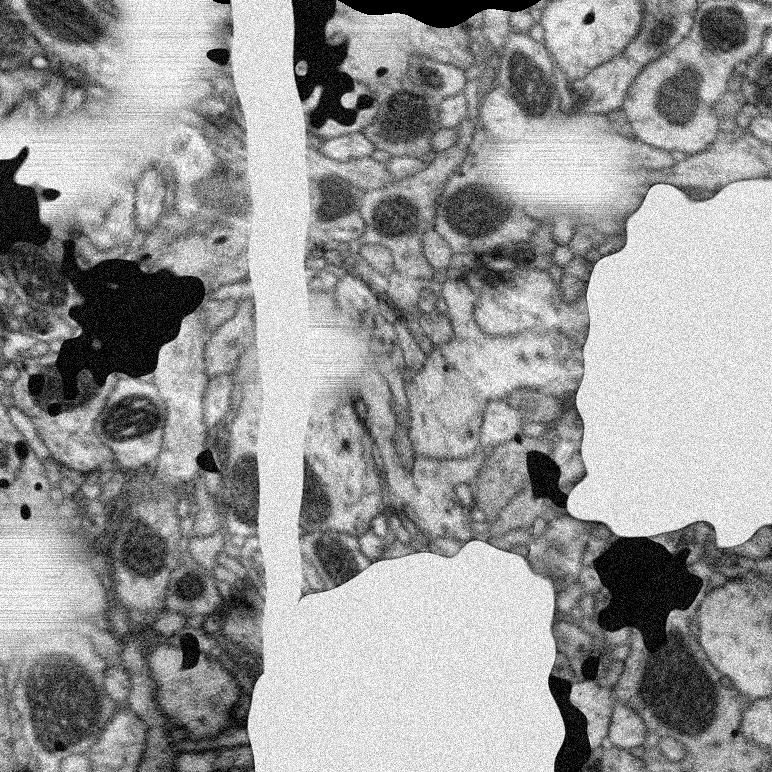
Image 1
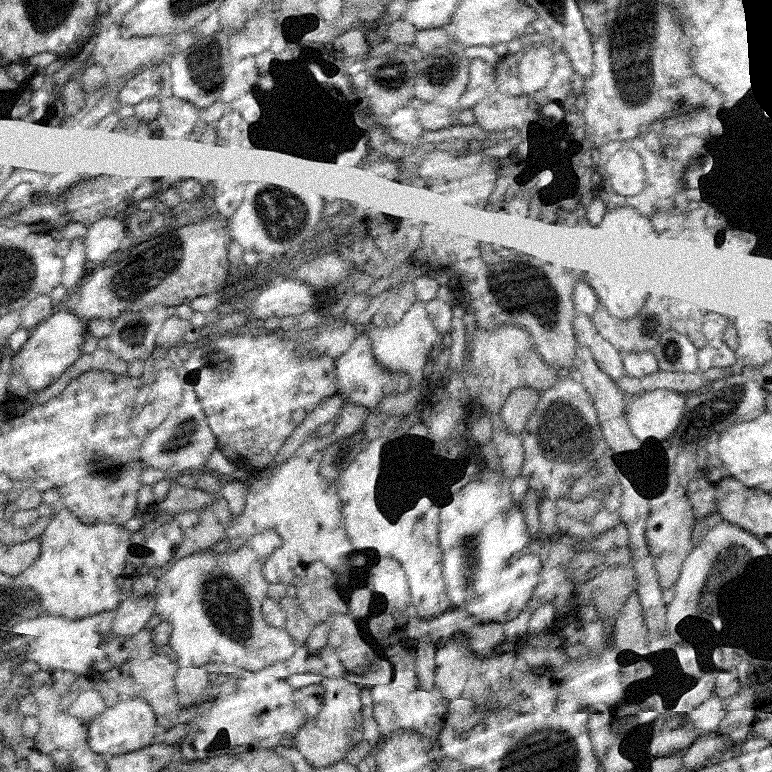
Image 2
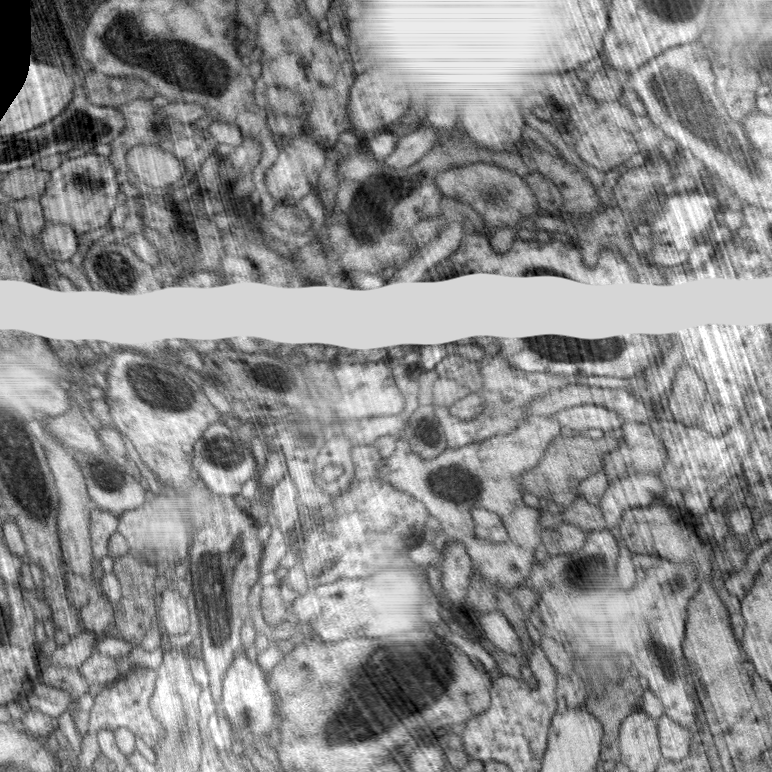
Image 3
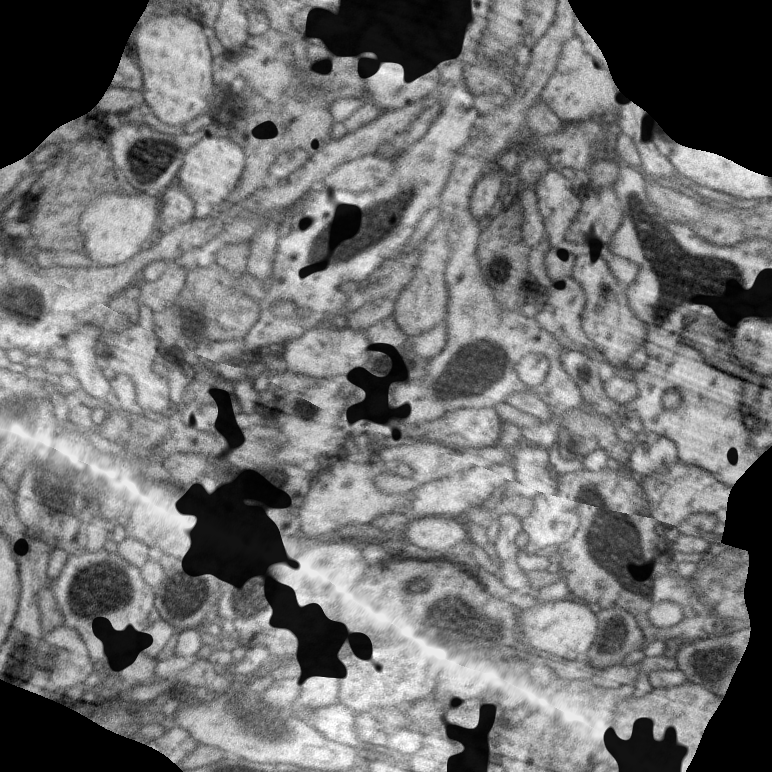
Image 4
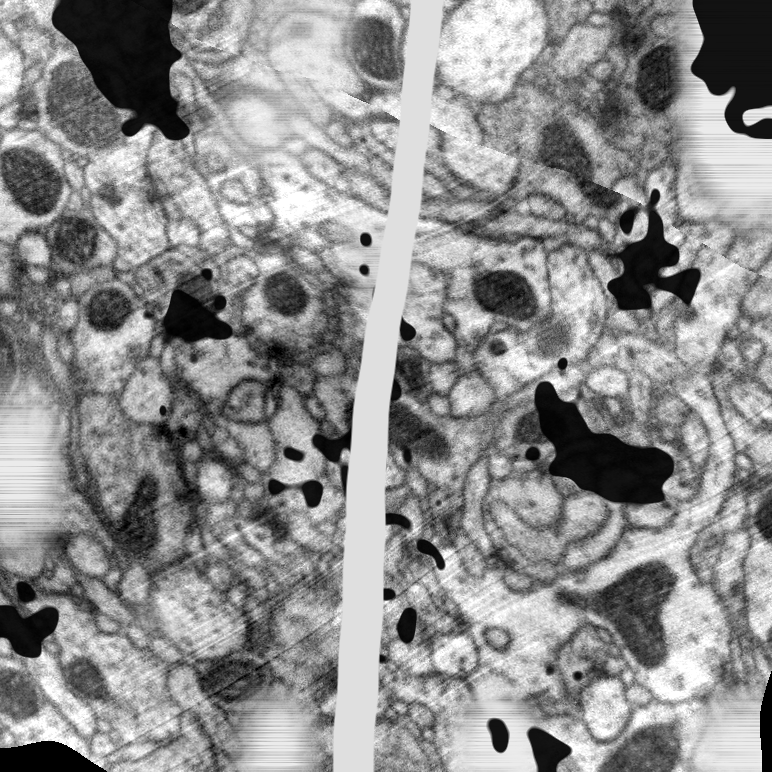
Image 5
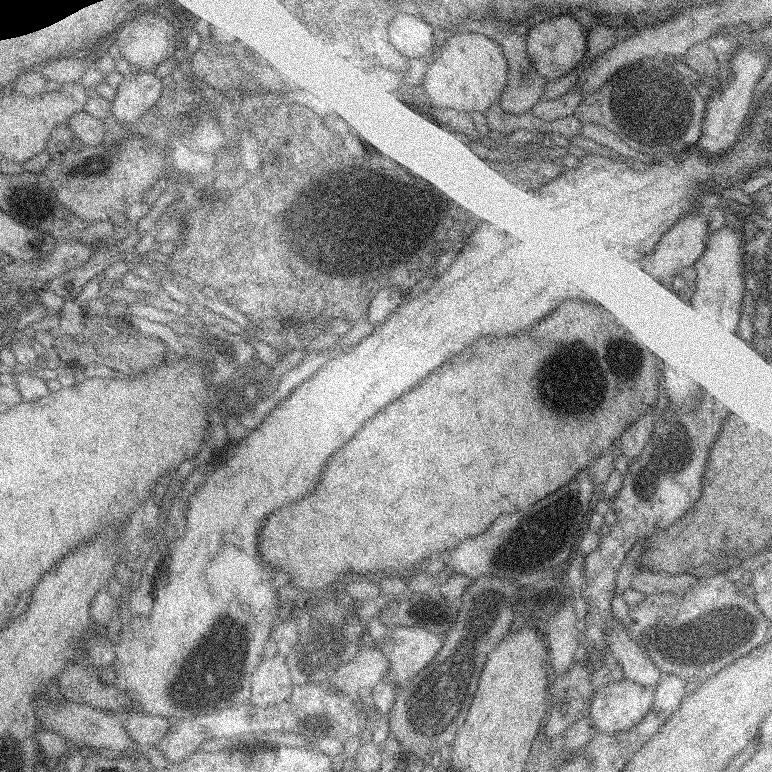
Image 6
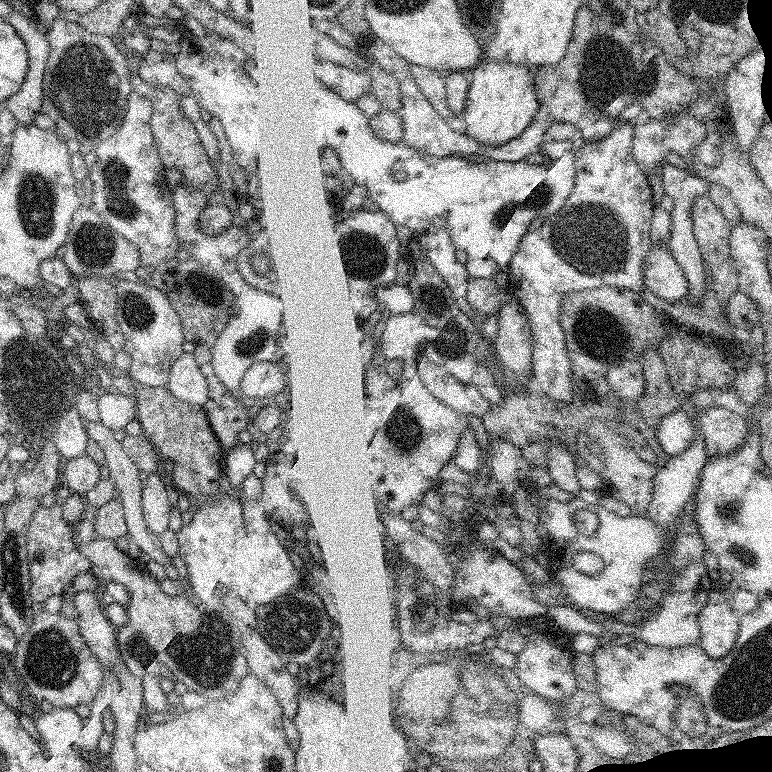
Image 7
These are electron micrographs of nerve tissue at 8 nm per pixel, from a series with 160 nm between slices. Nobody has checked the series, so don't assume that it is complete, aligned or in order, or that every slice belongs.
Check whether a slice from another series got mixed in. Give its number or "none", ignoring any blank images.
6

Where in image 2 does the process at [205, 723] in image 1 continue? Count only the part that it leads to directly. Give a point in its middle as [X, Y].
[51, 345]

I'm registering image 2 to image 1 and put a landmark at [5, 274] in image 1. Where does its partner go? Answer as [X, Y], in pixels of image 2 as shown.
[430, 30]

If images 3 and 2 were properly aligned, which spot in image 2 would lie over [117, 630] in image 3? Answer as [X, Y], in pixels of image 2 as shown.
[73, 181]

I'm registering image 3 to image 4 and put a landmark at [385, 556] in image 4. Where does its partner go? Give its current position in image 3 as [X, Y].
[250, 497]

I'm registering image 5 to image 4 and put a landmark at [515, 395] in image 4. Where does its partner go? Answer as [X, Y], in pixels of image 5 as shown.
[421, 491]

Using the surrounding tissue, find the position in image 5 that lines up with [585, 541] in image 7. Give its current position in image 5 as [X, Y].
[482, 606]

